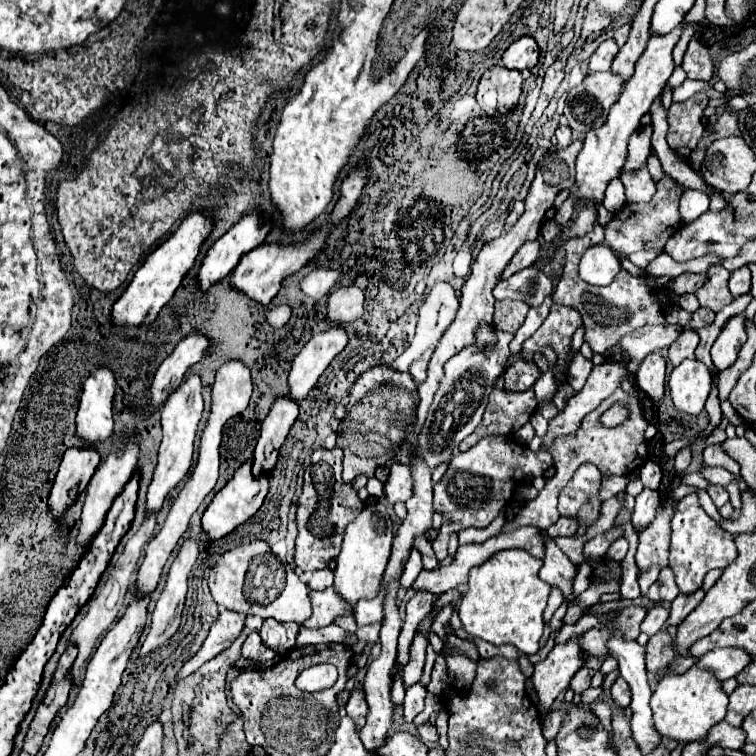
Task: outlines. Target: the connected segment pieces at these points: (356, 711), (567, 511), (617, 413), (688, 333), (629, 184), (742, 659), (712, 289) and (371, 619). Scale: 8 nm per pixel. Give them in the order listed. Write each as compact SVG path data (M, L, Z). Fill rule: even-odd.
M353 690L351 698L345 706L347 714L355 720L355 726L361 728L365 724L365 714L367 714L367 702L365 702L365 694L361 690Z
M583 464L577 468L569 484L559 494L559 512L565 518L575 520L579 526L589 528L599 520L601 512L601 472L593 464Z
M615 406L613 410L607 410L607 412L601 416L601 424L605 424L605 426L617 426L617 424L621 424L625 418L627 418L627 410L621 408L621 406Z
M685 330L683 336L679 336L671 346L669 346L669 360L673 366L681 364L687 358L695 358L695 348L699 344L699 336L693 330Z
M641 168L637 172L621 170L619 178L625 186L627 202L643 202L643 200L647 202L655 194L655 184L653 184L653 178L651 178L647 168Z
M715 648L697 660L697 668L711 672L717 680L727 680L737 676L747 664L751 656L739 648Z
M713 264L707 270L705 276L707 276L707 280L695 292L695 296L699 298L701 306L707 306L713 312L719 312L723 306L727 306L727 304L733 302L733 296L731 296L729 288L727 288L727 280L729 280L731 272L725 270L721 264Z
M383 590L379 592L381 596L375 596L375 600L359 600L355 606L355 622L357 626L367 626L383 620Z

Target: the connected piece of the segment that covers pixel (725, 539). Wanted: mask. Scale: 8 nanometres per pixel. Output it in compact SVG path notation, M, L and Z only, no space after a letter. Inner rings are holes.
M693 492L685 496L673 514L671 520L671 554L669 554L669 568L675 572L675 580L679 592L697 592L703 584L703 578L713 568L725 568L731 560L737 558L737 548L733 536L725 532L713 518L699 504L699 496Z

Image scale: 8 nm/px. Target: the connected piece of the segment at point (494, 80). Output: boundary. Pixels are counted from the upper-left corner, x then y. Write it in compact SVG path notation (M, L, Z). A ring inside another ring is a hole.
M491 68L483 74L477 90L477 102L479 106L491 116L491 114L507 114L517 106L517 100L521 96L521 72L519 70L507 70L507 68Z

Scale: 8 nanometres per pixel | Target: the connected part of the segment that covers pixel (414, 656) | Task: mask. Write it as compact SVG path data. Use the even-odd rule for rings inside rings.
M417 634L413 644L411 644L411 656L409 656L409 664L403 670L403 680L405 680L405 688L409 688L411 684L415 684L421 674L423 674L423 662L425 662L425 648L427 648L427 638L423 634Z

